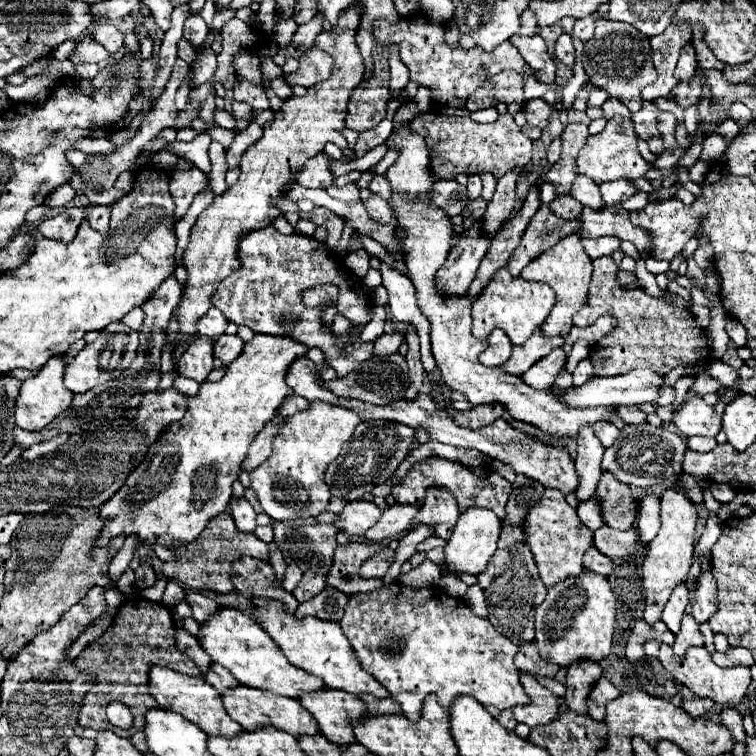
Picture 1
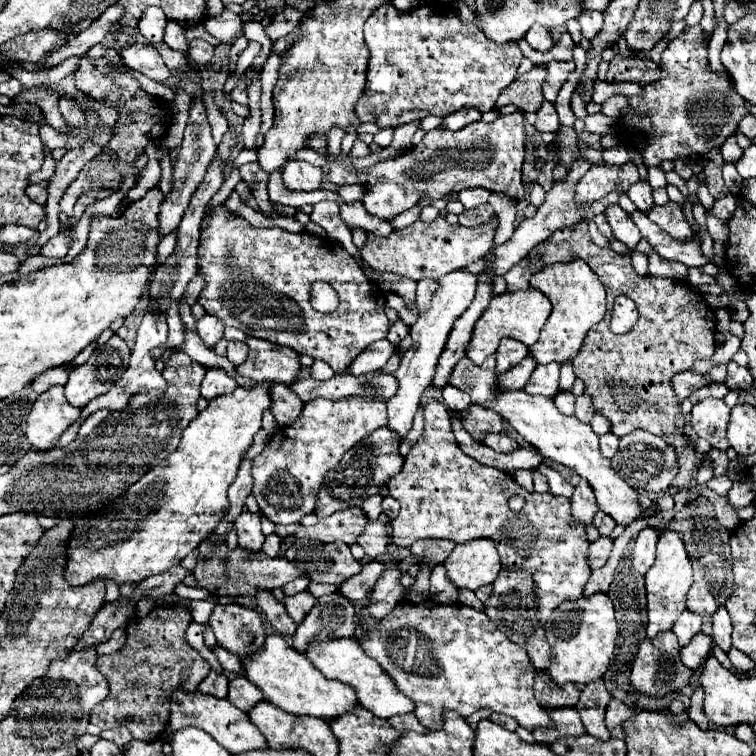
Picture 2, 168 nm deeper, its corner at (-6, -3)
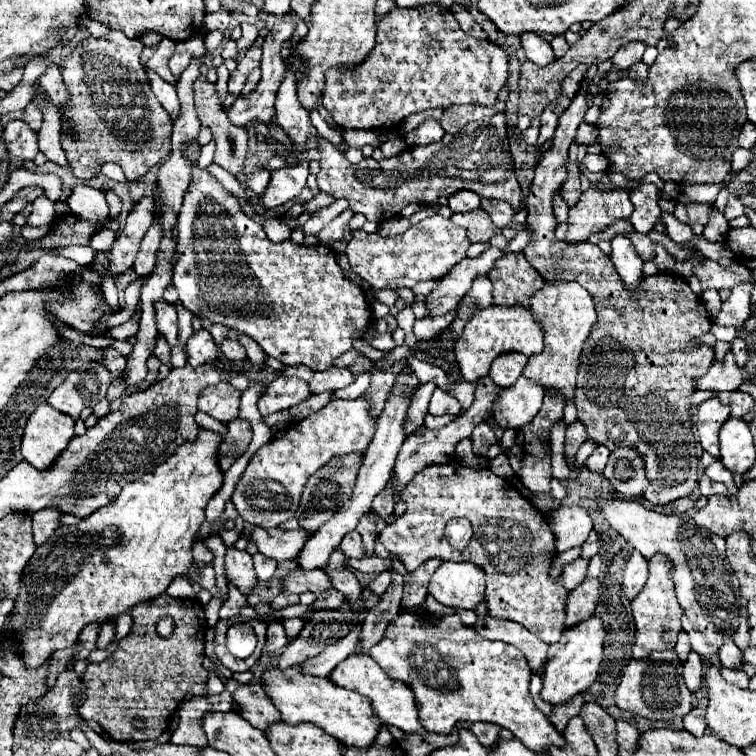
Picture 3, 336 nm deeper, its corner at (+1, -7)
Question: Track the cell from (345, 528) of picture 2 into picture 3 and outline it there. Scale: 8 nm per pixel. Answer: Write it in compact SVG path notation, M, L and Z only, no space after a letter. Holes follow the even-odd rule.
M252 528L250 532L250 542L256 544L258 552L276 560L276 562L286 562L296 558L296 552L304 548L304 540L308 540L308 532L304 530L280 530L280 528Z

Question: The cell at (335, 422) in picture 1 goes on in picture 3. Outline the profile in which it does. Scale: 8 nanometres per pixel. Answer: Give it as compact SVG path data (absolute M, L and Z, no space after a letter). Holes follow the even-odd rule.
M364 398L332 400L320 412L314 412L308 418L292 424L284 438L266 442L252 456L232 494L238 514L248 524L278 528L278 524L296 516L306 480L334 456L364 452L372 440L374 430L376 420L368 414L368 402Z

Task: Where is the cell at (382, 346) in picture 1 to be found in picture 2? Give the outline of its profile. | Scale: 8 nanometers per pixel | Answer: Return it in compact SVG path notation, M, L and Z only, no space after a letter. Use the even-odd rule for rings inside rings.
M387 338L377 340L375 344L371 344L371 348L363 350L355 358L355 364L351 364L349 372L359 376L359 374L365 374L371 370L381 370L387 364L387 360L393 356L393 352L395 352L395 346Z

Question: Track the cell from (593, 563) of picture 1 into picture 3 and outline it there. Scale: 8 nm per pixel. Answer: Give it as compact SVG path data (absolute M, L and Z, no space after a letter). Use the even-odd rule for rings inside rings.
M584 580L576 590L568 594L566 600L566 628L572 628L584 620L588 620L594 614L596 602L598 602L598 580Z

